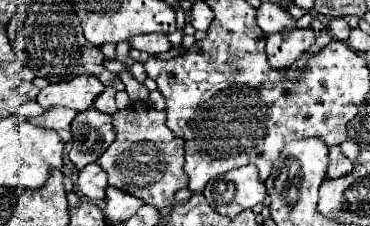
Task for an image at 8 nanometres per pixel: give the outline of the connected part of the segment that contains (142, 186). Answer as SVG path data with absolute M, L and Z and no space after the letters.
M131 104L113 114L113 126L117 138L97 160L97 164L109 176L109 184L141 198L145 204L151 204L157 210L171 206L175 192L187 188L189 180L183 172L185 142L165 126L165 112L155 110L151 104Z

